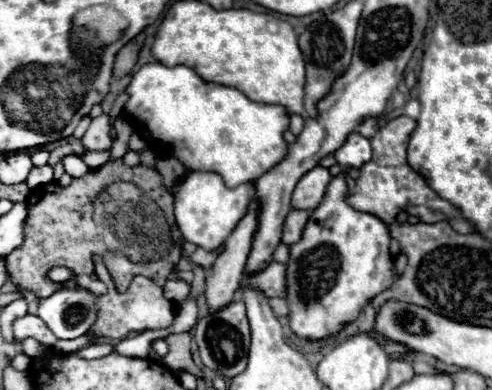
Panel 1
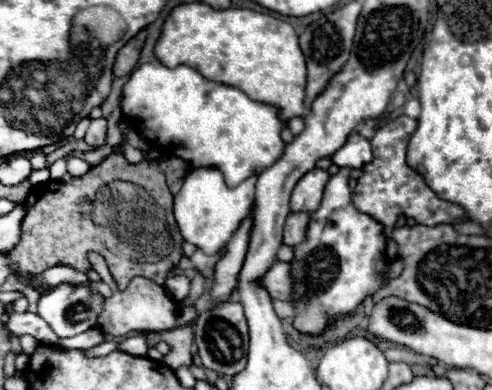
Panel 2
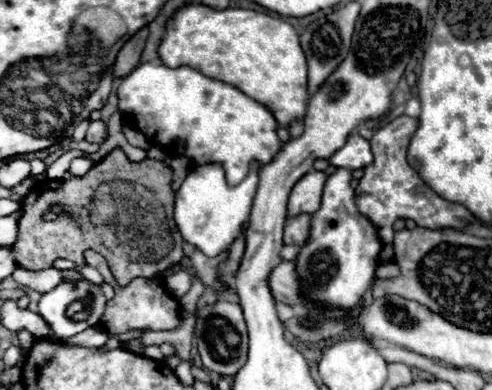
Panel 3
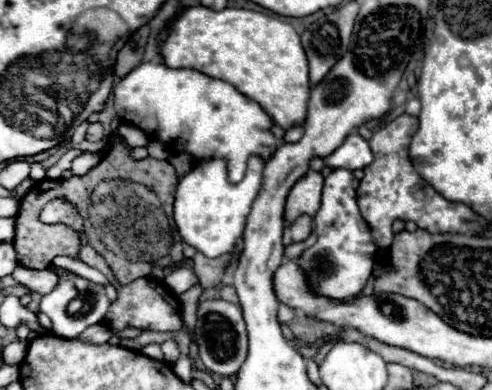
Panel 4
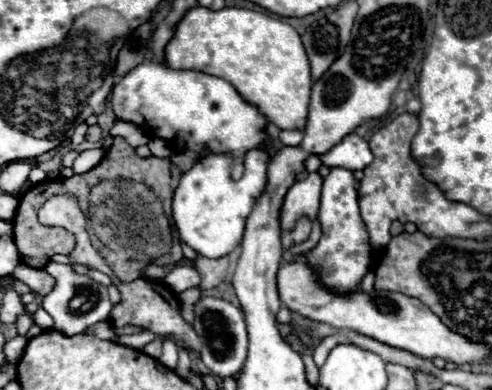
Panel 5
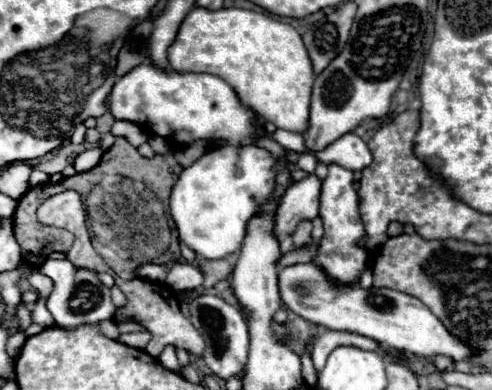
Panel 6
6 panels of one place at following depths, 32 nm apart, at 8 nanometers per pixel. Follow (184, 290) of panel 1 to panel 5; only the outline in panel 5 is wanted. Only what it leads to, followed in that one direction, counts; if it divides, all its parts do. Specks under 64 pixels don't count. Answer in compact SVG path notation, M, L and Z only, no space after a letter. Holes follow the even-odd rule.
M178 264L178 266L174 266L174 268L168 272L168 276L164 278L164 282L166 282L176 294L180 294L180 292L184 292L184 290L188 290L188 288L200 286L200 276L198 276L198 272L194 270L192 264Z

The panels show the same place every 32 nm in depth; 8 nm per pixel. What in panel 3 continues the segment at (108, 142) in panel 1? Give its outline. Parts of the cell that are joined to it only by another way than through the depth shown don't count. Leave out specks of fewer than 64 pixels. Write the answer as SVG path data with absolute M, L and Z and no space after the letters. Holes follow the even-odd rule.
M94 120L94 122L90 122L86 140L92 142L92 144L102 144L104 138L106 138L106 124L104 124L102 120Z

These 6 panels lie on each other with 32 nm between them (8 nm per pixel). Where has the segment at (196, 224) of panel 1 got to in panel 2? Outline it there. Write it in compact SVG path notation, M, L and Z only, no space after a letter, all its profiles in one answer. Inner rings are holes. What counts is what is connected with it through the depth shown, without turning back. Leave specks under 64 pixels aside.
M198 168L192 170L180 192L174 196L174 218L182 232L182 238L198 248L202 248L206 254L220 252L238 224L250 214L250 208L254 204L254 184L256 176L244 180L236 188L228 188L224 184L224 176L216 168Z

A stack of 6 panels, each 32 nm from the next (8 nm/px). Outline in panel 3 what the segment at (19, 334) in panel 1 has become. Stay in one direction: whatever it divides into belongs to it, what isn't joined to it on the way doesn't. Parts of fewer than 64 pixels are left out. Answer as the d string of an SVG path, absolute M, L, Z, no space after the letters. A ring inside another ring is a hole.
M10 304L2 306L2 324L12 332L28 330L38 340L52 340L52 342L58 340L40 314L34 314L30 310L20 310Z

